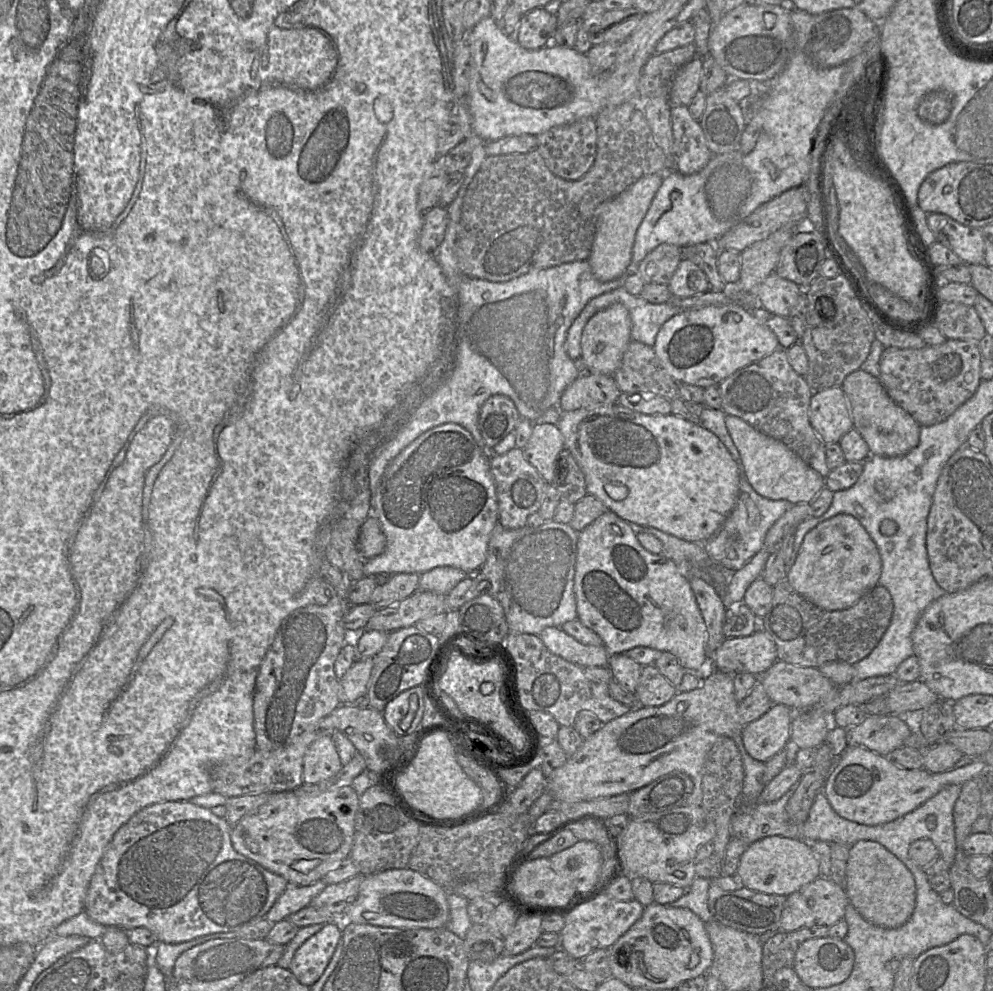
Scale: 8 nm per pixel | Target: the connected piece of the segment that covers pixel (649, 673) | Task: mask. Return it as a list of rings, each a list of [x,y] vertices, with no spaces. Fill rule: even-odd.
[[[648,665],[642,667],[635,694],[640,706],[661,706],[677,694],[677,689],[655,665]]]

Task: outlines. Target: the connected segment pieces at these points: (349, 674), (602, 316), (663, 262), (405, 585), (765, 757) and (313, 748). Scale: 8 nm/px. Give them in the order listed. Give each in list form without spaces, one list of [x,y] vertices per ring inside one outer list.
[[[373,657],[356,660],[340,679],[340,703],[353,703],[367,694],[368,683],[373,668]]]
[[[615,303],[596,313],[585,325],[581,336],[580,361],[585,372],[613,376],[620,367],[623,354],[630,342],[630,314],[622,304]]]
[[[660,244],[640,262],[637,273],[644,284],[668,285],[683,259],[681,248],[673,244]]]
[[[396,573],[388,575],[384,583],[379,583],[375,590],[372,592],[370,603],[376,610],[398,602],[412,595],[419,588],[419,575],[417,573]]]
[[[773,704],[759,719],[745,725],[741,731],[747,753],[766,763],[790,742],[791,723],[795,711],[783,704]]]
[[[322,736],[312,742],[303,757],[302,779],[314,784],[335,775],[342,767],[331,736]]]

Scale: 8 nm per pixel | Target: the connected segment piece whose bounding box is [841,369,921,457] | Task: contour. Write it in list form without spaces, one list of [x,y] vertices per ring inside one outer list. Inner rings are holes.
[[[858,369],[846,376],[841,388],[848,401],[853,426],[866,441],[871,455],[903,456],[918,445],[921,425],[889,397],[879,378]]]

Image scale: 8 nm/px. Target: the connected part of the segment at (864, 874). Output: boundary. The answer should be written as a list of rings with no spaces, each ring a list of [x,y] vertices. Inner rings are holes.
[[[861,840],[849,850],[846,866],[846,894],[857,912],[869,923],[882,928],[898,928],[913,914],[915,880],[909,869],[883,845]]]

